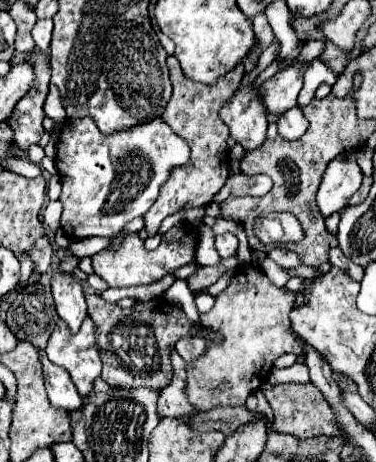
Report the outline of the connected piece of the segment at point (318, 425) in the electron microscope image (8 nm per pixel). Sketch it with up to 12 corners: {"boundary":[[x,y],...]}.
{"boundary":[[312,384],[260,386],[272,430],[336,434],[334,414]]}

